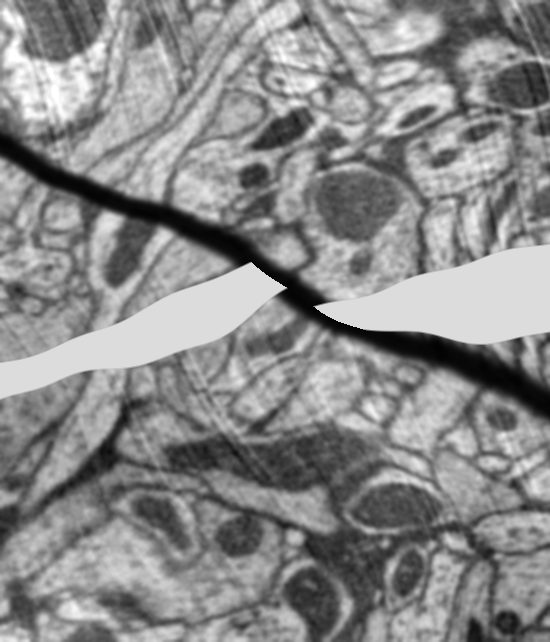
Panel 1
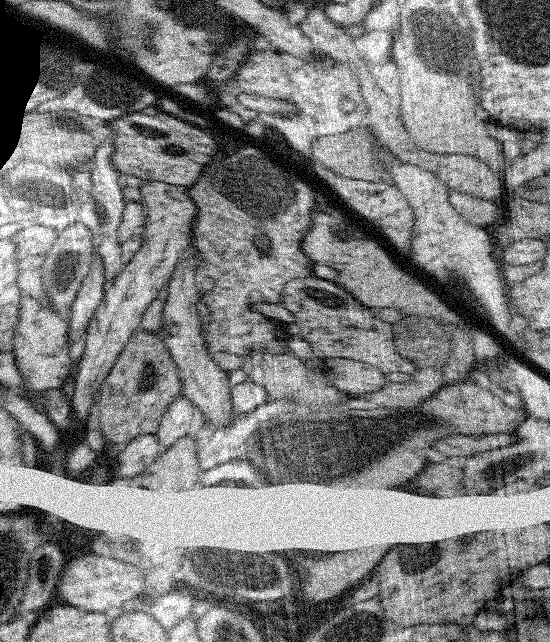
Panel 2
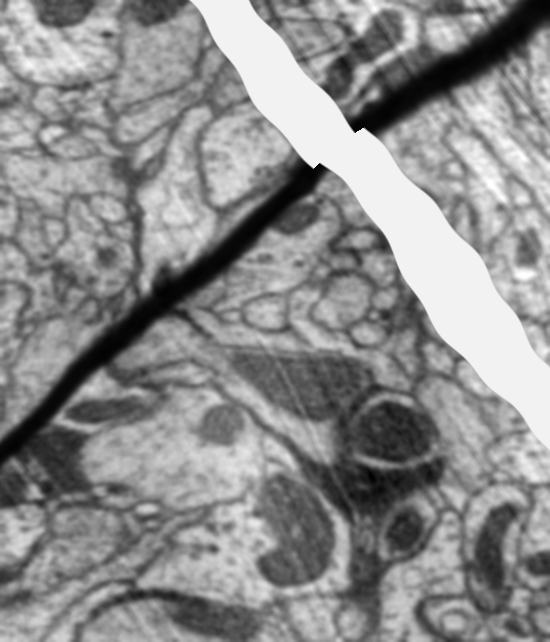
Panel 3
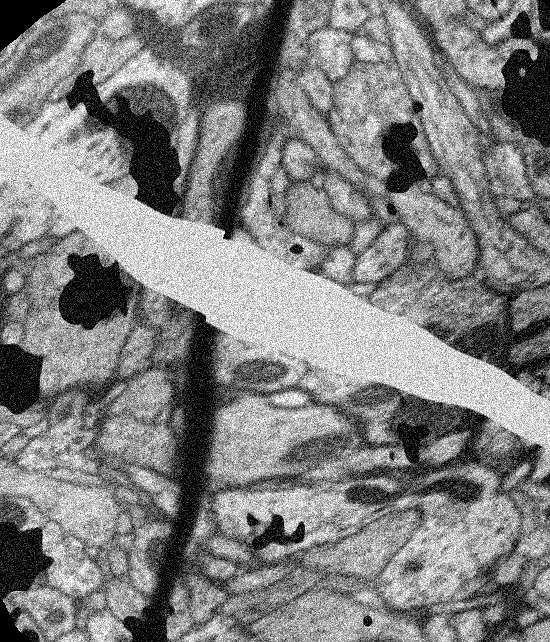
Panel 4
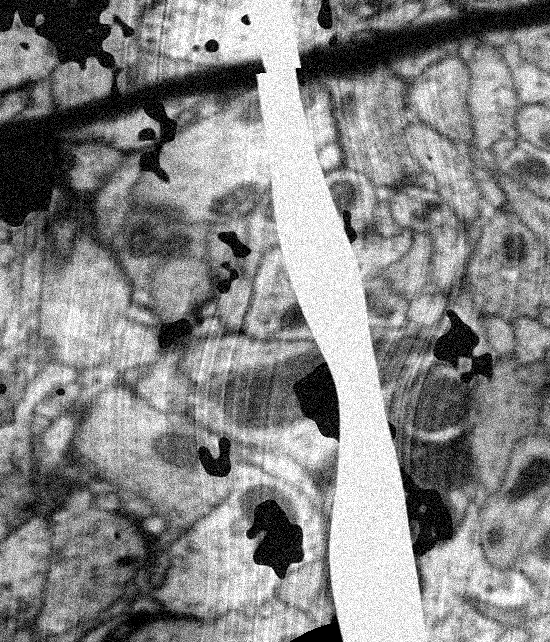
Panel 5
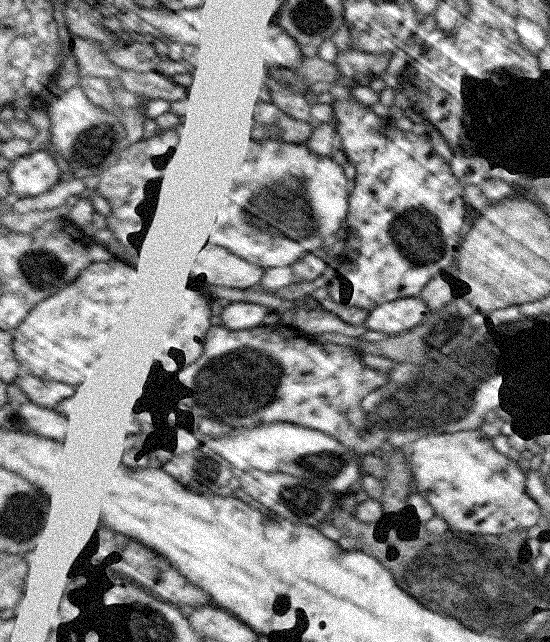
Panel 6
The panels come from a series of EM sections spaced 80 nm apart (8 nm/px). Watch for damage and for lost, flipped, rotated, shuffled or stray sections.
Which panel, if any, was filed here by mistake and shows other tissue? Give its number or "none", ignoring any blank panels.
6

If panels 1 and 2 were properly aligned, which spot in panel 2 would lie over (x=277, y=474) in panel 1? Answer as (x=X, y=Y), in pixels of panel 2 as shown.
(x=365, y=452)

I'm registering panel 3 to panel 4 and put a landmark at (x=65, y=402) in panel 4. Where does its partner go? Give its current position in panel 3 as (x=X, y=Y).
(x=101, y=414)

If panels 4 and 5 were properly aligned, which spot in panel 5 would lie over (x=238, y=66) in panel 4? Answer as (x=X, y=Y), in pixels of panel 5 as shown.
(x=413, y=455)

